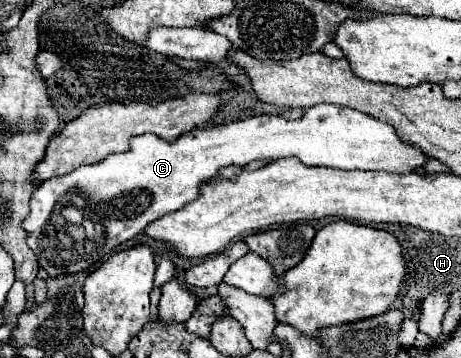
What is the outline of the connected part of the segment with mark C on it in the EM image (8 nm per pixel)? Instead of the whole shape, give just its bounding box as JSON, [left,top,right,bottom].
[21,105,431,277]

